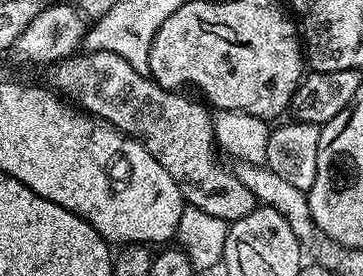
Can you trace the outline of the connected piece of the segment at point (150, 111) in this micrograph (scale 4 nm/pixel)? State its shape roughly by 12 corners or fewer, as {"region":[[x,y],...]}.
{"region":[[113,52],[52,71],[68,102],[138,139],[186,204],[227,224],[259,205],[224,167],[204,102]]}

